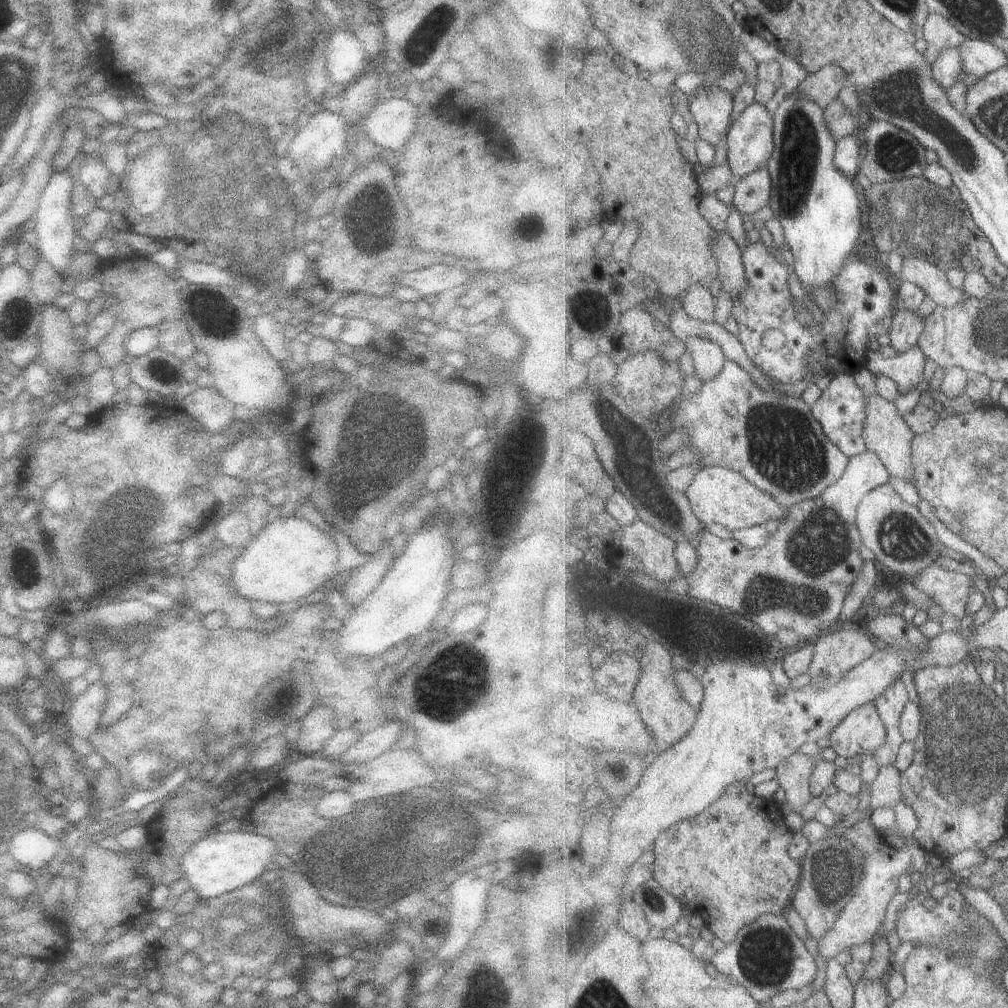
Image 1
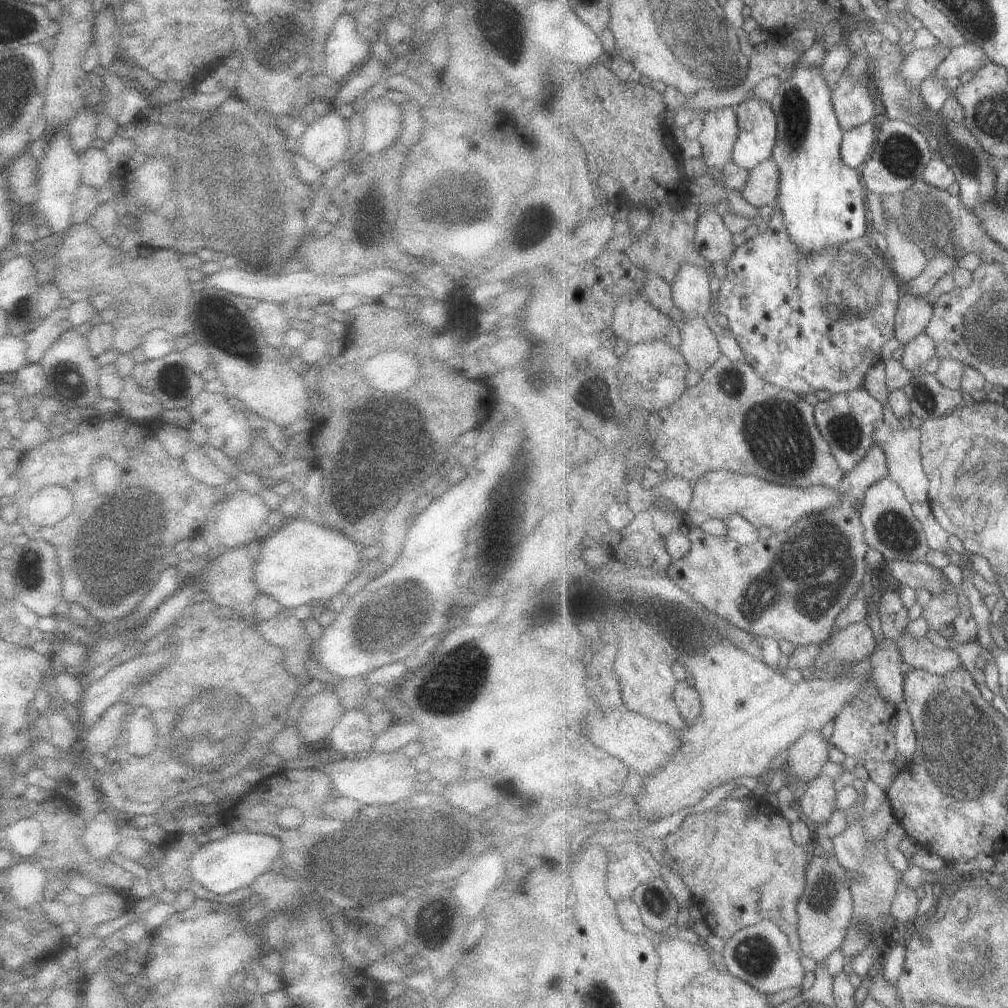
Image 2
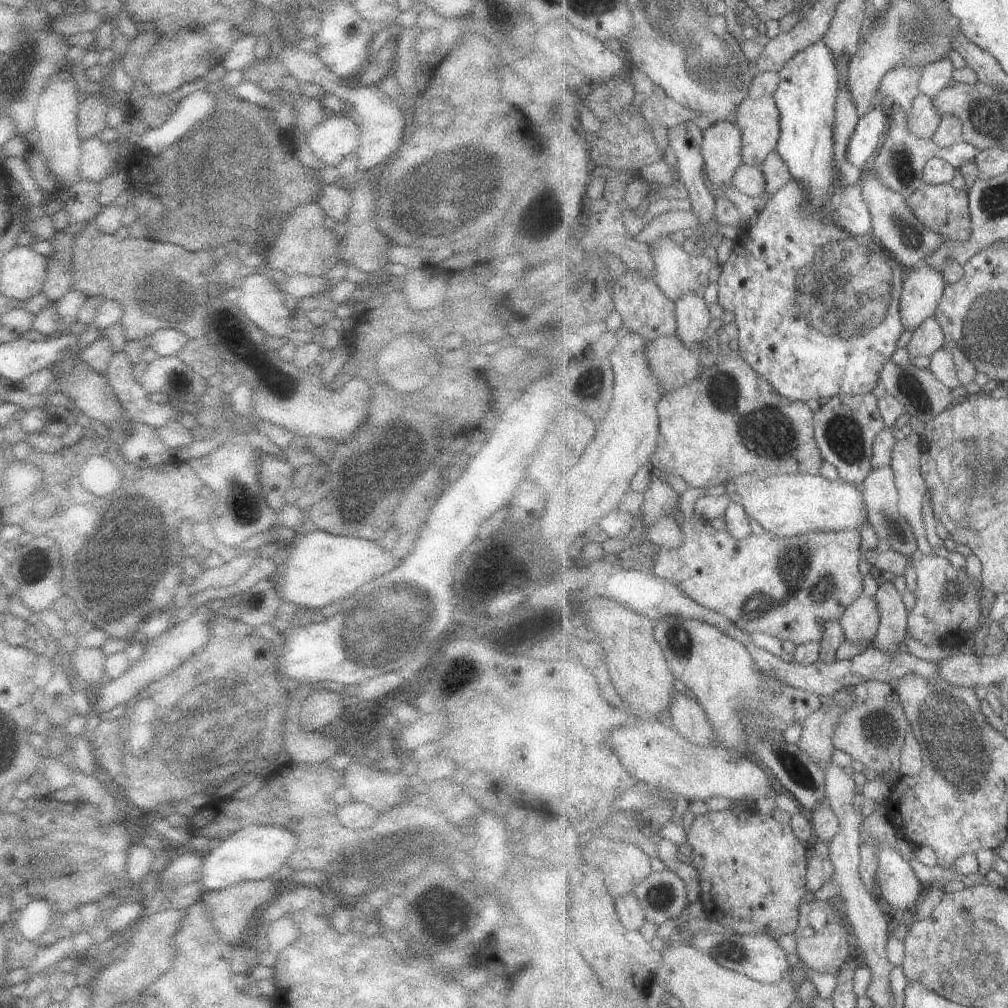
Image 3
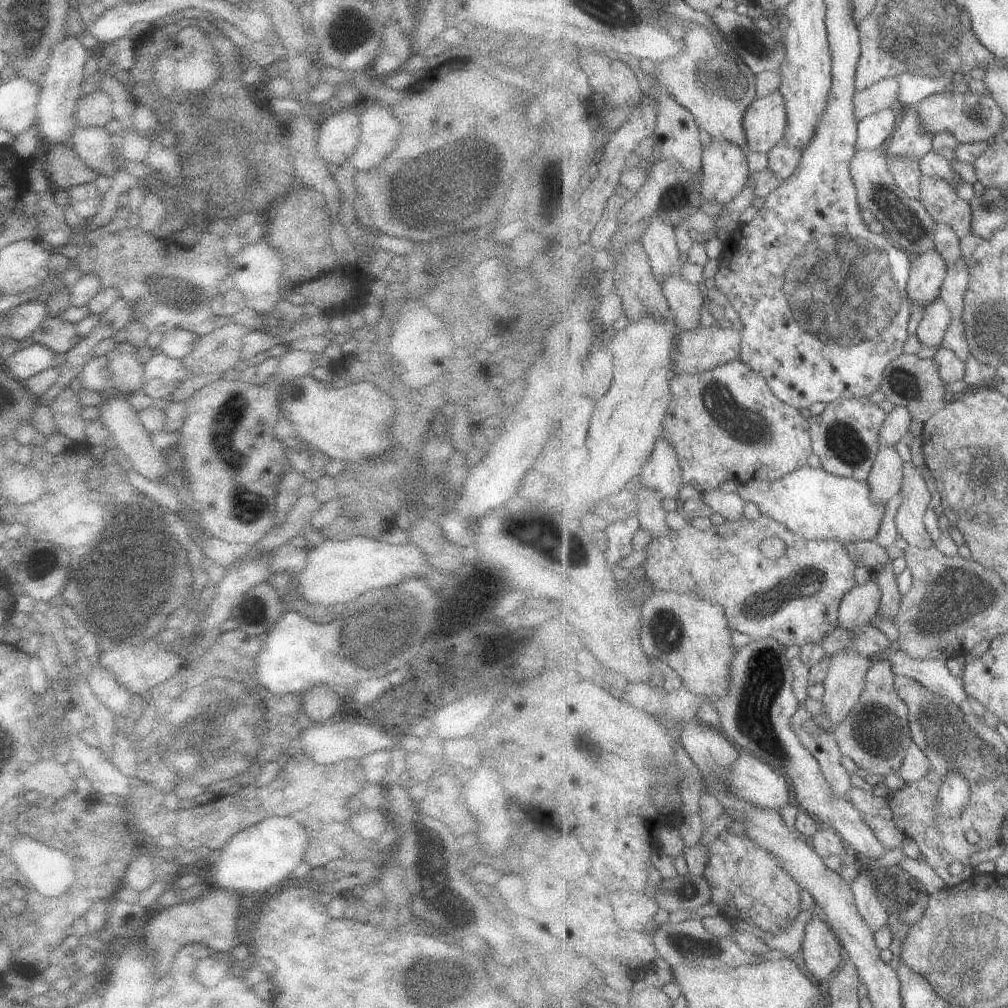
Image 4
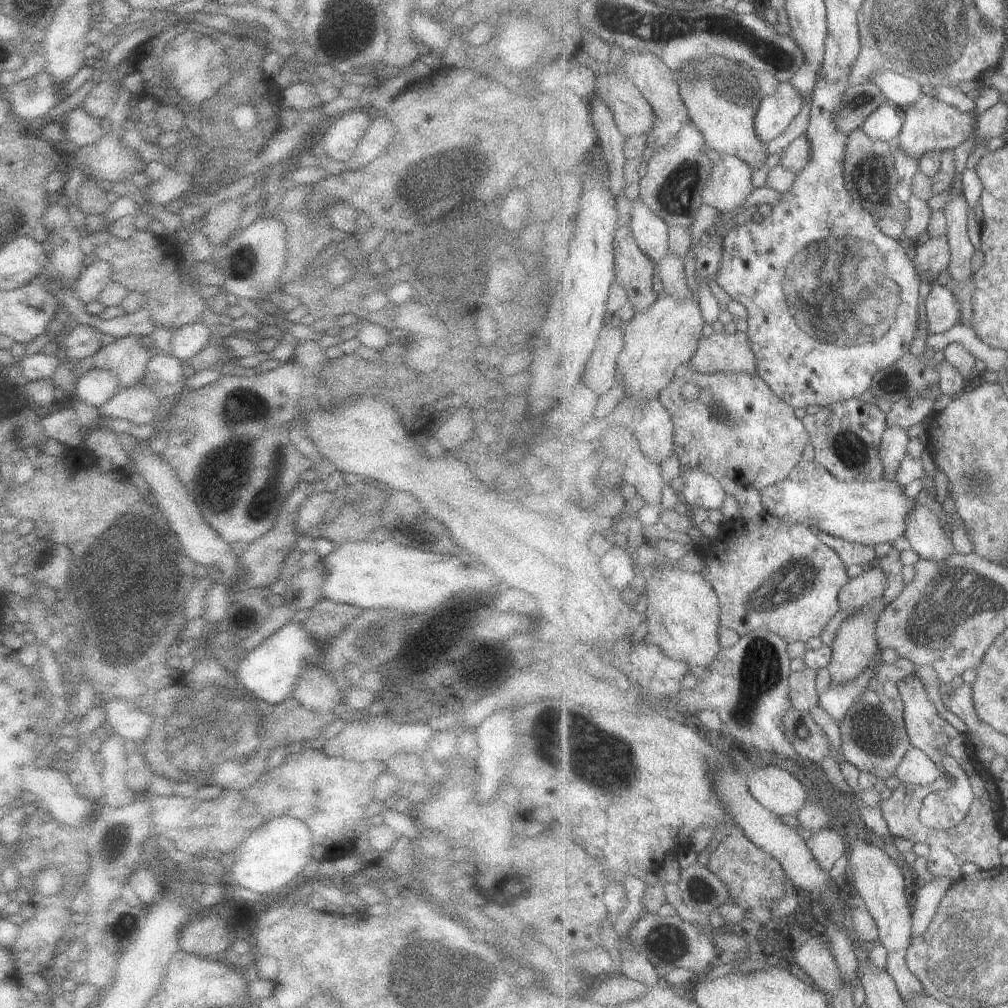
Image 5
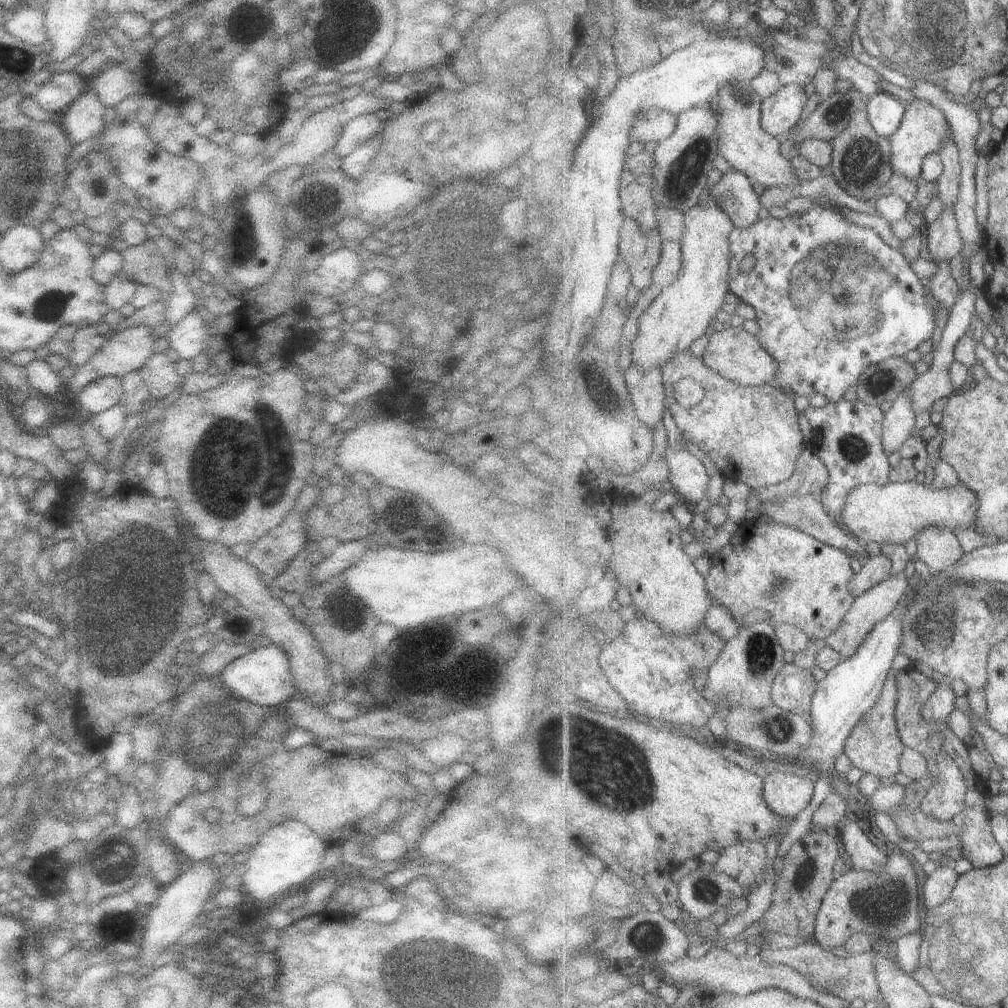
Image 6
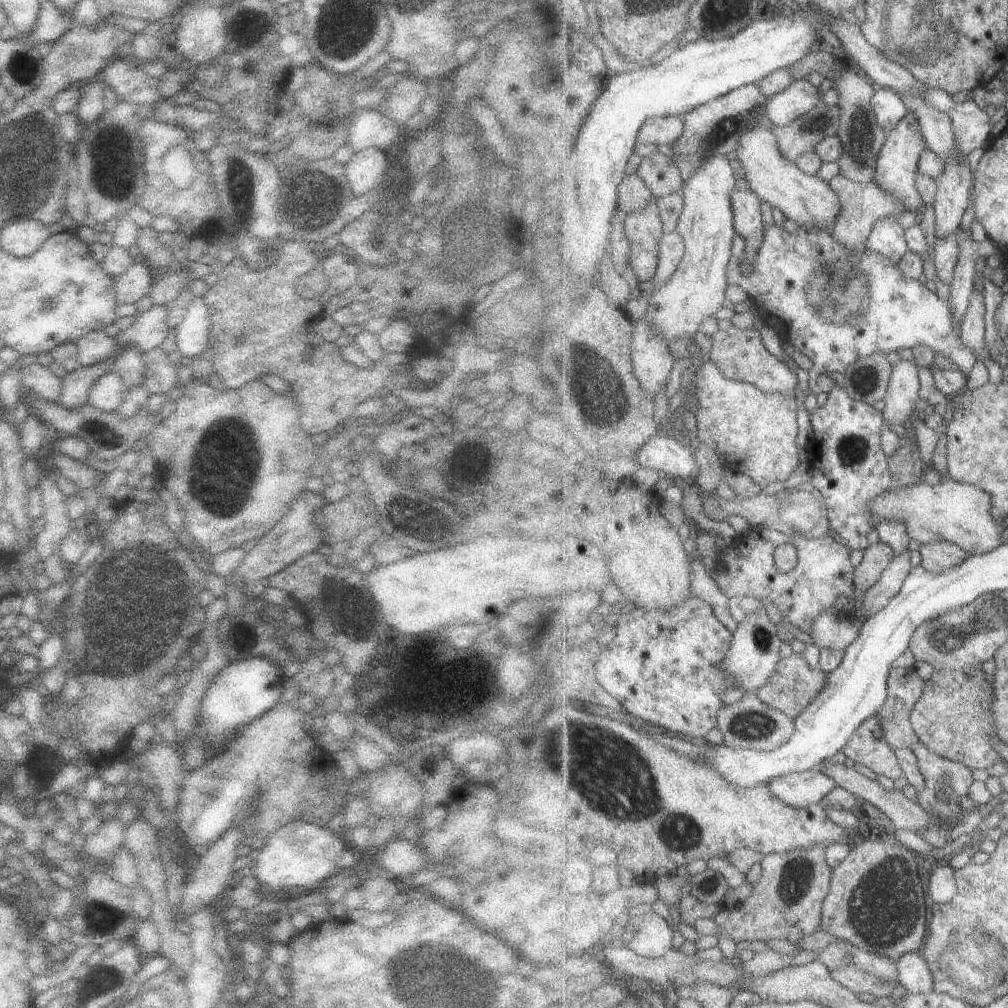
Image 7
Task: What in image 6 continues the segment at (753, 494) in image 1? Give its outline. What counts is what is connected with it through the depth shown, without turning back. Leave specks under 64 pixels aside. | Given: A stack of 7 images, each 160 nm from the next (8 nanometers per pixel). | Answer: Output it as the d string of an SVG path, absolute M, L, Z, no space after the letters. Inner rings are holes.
M805 449L796 465L796 472L787 481L754 490L761 502L785 502L786 498L813 495L822 502L822 494L829 482L830 474L825 463L809 449ZM916 481L868 484L853 489L847 497L840 514L846 531L865 544L877 542L882 545L898 545L915 538L928 526L958 528L974 526L977 518L978 496L963 484L948 489L923 486Z

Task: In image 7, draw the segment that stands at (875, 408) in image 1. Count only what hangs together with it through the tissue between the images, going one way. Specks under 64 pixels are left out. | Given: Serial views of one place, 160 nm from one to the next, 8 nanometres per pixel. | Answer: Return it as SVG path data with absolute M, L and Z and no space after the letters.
M947 541L921 544L919 552L923 568L932 573L942 573L956 567L969 556L957 543Z

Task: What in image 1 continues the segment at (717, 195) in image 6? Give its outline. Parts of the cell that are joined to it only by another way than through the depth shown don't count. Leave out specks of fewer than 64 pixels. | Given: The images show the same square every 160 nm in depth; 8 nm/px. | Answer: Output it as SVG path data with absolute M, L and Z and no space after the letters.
M703 84L688 95L690 112L698 125L699 138L714 145L724 144L733 124L733 93L716 85Z

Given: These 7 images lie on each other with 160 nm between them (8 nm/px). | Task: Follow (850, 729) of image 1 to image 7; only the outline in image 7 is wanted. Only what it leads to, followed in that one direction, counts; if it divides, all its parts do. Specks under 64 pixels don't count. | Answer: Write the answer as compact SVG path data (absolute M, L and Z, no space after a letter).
M879 715L869 717L845 745L841 758L849 758L857 764L862 764L879 777L885 776L895 780L904 776L904 770L898 761L896 749L886 741L881 724Z

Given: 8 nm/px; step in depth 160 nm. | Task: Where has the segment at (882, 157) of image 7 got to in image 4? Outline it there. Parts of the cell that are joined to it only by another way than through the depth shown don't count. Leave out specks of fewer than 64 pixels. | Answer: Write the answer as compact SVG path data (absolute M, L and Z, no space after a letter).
M969 90L935 93L918 104L922 127L927 132L937 133L947 131L955 135L961 143L998 140L999 134L1007 122L1005 113L1000 104L991 96L982 93L973 93Z

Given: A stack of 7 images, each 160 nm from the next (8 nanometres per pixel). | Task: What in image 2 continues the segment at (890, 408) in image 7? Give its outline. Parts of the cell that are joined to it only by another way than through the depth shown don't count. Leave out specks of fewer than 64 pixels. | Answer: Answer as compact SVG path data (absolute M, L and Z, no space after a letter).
M891 476L882 478L865 493L861 502L860 517L870 548L881 552L884 560L923 561L931 550L922 522L914 515L904 490Z

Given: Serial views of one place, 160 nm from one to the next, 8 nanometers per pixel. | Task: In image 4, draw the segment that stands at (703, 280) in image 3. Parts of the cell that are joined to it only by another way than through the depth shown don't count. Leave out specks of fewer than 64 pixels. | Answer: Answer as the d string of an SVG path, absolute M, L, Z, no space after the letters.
M659 216L646 218L645 221L647 226L640 241L647 251L656 278L664 284L669 277L680 277L686 262L681 258L673 224Z

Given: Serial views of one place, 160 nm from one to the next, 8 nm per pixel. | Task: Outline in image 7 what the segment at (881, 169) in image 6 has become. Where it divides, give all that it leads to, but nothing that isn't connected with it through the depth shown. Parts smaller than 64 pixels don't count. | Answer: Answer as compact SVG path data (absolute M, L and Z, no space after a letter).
M854 67L845 68L839 79L835 79L833 86L840 90L840 131L838 132L844 151L837 161L840 167L839 174L858 183L872 183L876 180L876 162L879 153L886 141L886 132L879 126L875 111L872 107L872 96L878 87Z

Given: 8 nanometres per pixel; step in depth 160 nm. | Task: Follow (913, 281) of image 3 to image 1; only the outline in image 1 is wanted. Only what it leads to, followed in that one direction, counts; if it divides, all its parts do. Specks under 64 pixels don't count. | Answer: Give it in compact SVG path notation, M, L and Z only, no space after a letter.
M896 310L892 318L892 327L888 332L889 346L895 353L906 353L918 344L921 333L925 330L925 317L915 311Z

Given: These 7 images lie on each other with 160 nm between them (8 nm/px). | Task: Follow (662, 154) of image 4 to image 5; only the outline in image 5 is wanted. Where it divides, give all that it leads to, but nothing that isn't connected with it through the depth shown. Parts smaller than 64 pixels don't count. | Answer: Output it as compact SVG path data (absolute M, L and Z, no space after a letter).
M653 53L627 54L627 62L621 66L621 70L645 94L645 98L653 107L655 120L653 128L648 134L648 146L653 153L658 153L662 148L674 142L677 133L686 123L692 122L688 108L680 95L676 72L673 72L661 58L657 58Z

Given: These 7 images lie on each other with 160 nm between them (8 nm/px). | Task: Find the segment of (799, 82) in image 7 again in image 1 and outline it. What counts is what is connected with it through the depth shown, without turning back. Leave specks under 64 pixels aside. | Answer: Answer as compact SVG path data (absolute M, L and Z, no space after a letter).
M761 103L747 107L730 126L724 145L727 147L727 159L735 182L768 166L774 151L774 116Z

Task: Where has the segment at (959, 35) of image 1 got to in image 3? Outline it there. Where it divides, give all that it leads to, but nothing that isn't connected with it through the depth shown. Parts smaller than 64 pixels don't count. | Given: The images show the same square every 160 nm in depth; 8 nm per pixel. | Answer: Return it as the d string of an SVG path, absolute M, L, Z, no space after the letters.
M899 64L899 68L889 70L879 86L879 92L875 96L873 108L887 107L888 99L901 105L904 111L913 106L913 100L920 96L919 78L924 72L924 66L905 66Z

